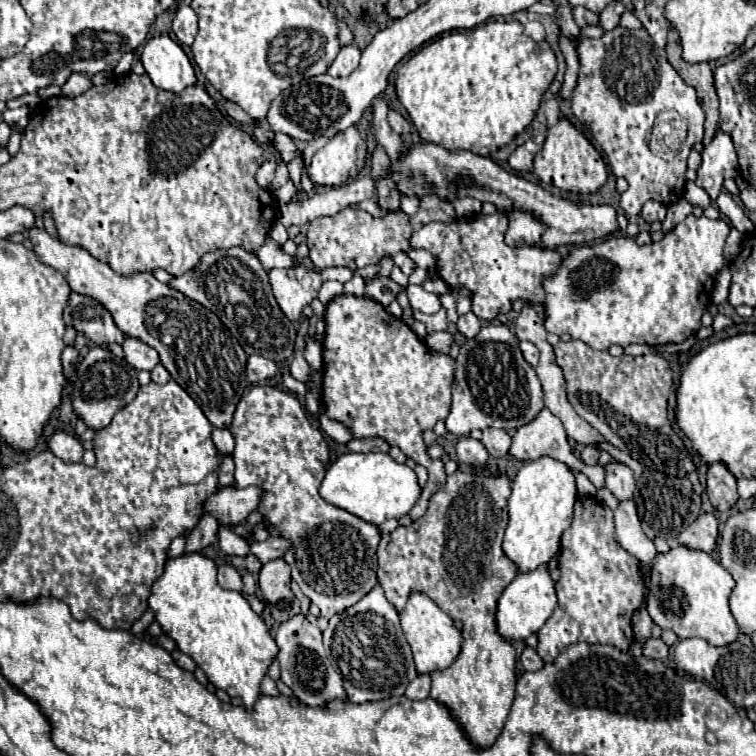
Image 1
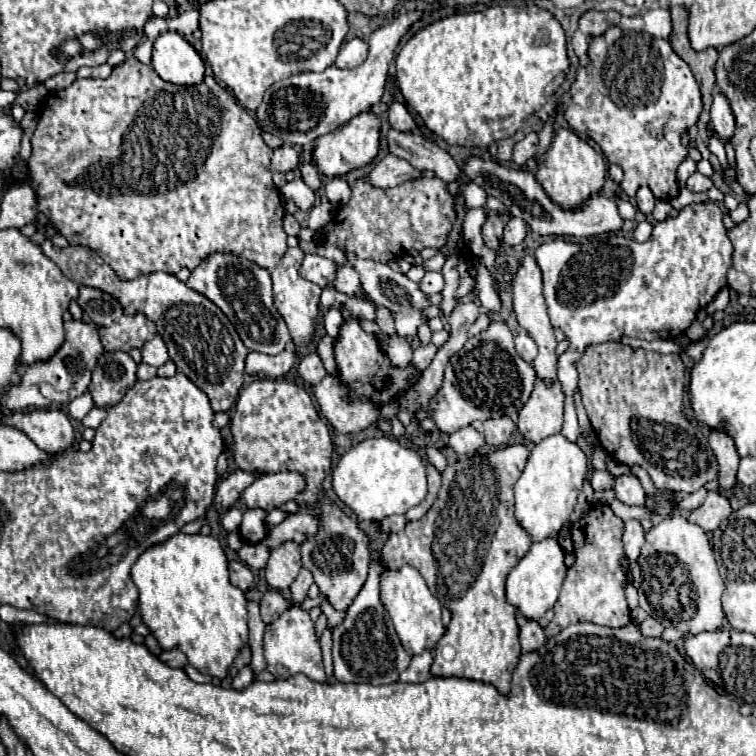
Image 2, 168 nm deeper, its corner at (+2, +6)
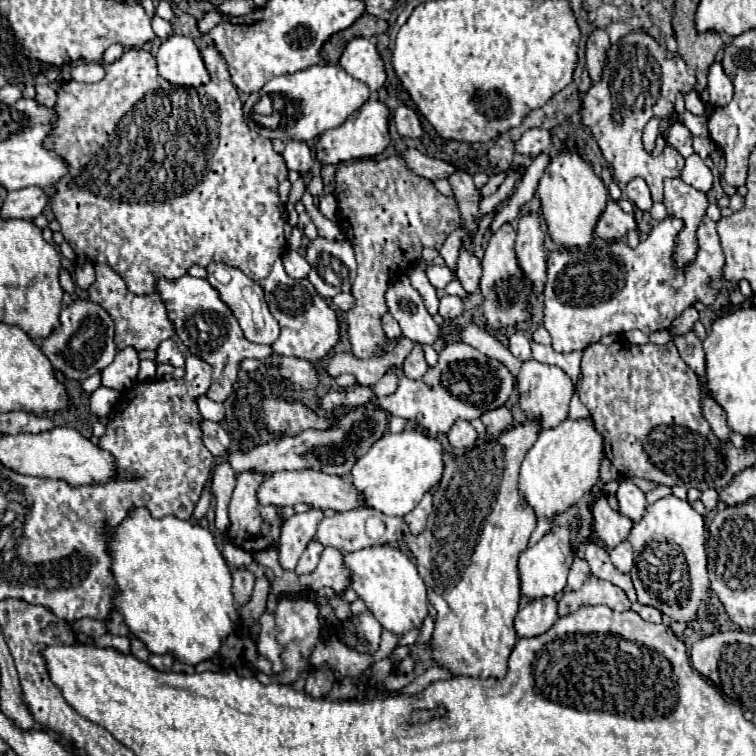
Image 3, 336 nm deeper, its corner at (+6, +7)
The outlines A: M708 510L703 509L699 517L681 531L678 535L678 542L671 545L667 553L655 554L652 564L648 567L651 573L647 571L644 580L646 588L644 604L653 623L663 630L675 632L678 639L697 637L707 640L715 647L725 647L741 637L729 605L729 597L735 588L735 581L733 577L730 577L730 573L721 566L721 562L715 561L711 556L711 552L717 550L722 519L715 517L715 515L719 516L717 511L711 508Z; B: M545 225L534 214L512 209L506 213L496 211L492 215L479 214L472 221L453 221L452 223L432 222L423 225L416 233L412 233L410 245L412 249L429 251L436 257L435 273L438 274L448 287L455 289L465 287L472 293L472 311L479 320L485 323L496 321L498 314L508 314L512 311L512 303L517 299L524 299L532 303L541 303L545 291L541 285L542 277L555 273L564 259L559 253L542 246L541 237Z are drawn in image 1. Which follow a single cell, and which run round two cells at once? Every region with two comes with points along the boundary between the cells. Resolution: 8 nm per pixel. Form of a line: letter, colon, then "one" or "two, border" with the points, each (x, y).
A: two, border (677, 543), (704, 550), (710, 554)
B: two, border (507, 214), (507, 227), (503, 235), (503, 240), (507, 244), (510, 246), (541, 246)

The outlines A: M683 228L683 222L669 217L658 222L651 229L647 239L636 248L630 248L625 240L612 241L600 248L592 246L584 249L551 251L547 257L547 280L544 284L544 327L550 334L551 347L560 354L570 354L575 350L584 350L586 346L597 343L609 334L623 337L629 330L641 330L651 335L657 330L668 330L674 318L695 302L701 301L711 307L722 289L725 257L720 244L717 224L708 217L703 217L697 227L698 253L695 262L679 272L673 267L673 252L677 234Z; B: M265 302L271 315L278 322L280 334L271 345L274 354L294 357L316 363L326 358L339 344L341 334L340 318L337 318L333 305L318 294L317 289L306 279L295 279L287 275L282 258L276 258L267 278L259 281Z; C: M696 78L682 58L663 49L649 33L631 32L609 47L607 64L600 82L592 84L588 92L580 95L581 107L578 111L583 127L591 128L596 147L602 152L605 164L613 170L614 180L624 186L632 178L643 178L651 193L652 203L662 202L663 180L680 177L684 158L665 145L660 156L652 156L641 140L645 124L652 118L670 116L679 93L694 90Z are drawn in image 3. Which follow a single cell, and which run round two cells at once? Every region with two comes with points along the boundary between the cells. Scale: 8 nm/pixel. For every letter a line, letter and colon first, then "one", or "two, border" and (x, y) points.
A: one
B: one
C: one

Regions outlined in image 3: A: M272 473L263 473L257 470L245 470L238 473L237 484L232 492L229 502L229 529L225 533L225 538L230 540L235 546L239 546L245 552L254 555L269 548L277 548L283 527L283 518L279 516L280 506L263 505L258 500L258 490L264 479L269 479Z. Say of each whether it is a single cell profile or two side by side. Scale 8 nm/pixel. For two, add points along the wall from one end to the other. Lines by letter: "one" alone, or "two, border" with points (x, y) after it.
A: one

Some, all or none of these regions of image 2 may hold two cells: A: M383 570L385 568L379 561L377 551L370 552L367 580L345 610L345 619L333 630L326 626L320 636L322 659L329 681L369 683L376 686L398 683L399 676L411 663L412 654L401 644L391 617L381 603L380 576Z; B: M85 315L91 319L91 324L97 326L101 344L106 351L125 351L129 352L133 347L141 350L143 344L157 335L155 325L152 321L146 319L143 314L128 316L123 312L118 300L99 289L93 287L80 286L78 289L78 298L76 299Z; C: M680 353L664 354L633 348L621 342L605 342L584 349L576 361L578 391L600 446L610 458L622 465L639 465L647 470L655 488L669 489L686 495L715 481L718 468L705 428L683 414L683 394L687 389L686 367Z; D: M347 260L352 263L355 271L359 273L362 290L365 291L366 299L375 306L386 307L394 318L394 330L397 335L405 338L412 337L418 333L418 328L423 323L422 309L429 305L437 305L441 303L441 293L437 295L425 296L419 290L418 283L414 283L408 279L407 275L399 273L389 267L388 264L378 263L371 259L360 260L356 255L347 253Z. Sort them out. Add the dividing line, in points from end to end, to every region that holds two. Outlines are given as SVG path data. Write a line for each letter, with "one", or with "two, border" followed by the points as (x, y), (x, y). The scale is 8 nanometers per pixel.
A: two, border (332, 630), (331, 664), (334, 679)
B: one
C: one
D: one

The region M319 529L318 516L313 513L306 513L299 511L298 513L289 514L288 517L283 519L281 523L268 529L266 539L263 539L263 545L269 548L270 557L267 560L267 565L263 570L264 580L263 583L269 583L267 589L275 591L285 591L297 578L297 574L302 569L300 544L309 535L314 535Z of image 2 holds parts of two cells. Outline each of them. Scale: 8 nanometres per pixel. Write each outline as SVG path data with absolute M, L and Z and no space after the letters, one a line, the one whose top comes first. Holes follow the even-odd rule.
M299 511L289 514L281 523L268 529L266 539L263 539L263 545L273 550L283 543L292 541L301 544L309 535L314 535L319 529L318 516L313 513Z
M289 541L270 550L270 557L263 570L263 583L267 589L285 591L297 578L302 569L300 544Z

